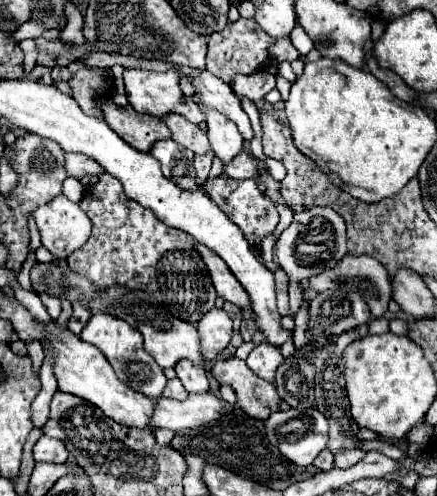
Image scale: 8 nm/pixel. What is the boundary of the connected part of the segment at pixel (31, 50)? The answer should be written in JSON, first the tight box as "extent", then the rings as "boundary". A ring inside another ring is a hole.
{"extent":[19,40,43,74],"boundary":[[[23,40],[23,42],[19,42],[19,46],[25,52],[25,74],[29,74],[43,50],[37,46],[35,40]]]}

